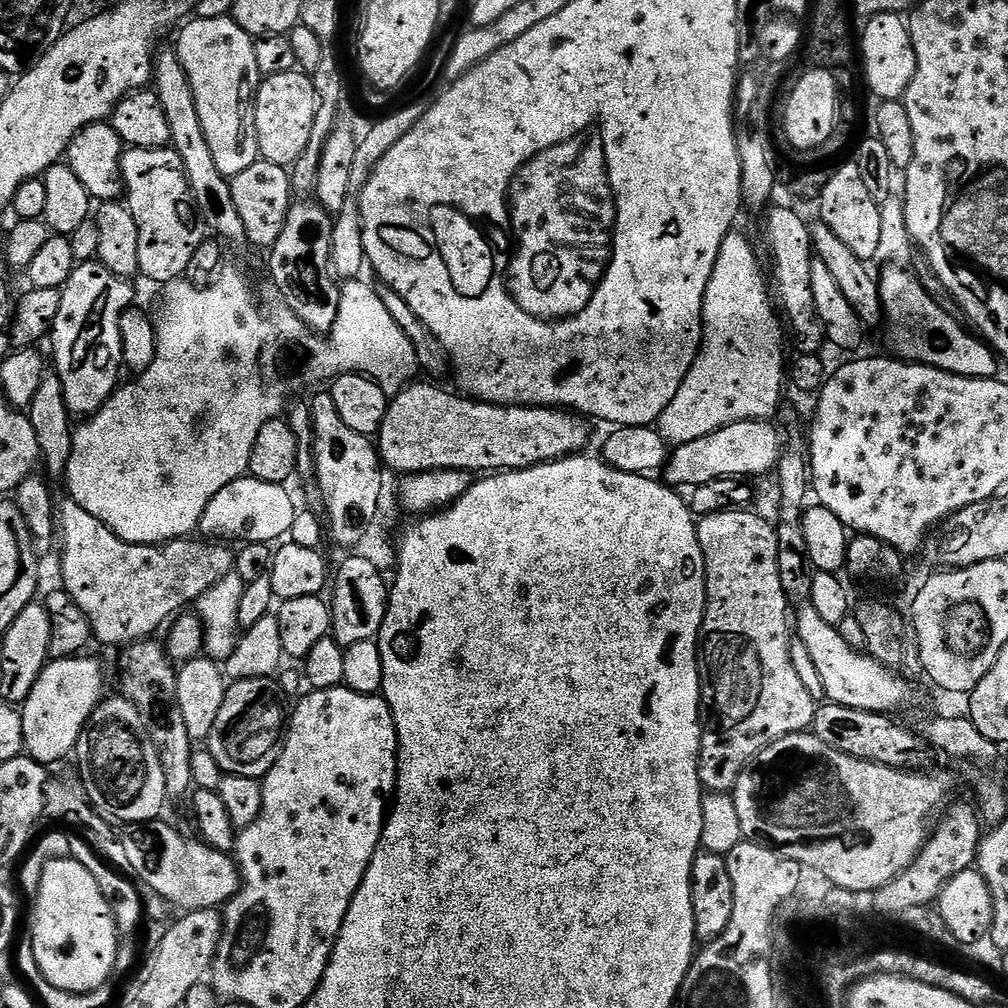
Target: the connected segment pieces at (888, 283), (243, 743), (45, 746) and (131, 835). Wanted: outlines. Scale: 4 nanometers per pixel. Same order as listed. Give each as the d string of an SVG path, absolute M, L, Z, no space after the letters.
M885 267L879 273L878 283L880 285L880 301L884 304L884 315L886 317L886 328L892 331L892 344L896 347L895 355L899 359L915 362L917 364L929 364L932 368L941 368L944 372L953 372L956 376L969 376L979 380L990 380L997 375L1001 361L997 353L979 335L964 333L965 325L959 324L957 317L946 310L939 308L938 304L925 290L921 281L908 273L907 267Z
M263 676L232 680L226 702L218 710L218 722L208 735L206 748L217 759L224 774L260 780L282 758L290 727L290 699L283 692L279 679Z
M88 654L49 662L22 705L20 717L27 755L45 766L53 766L63 756L71 757L80 735L105 696L104 668L98 661L91 660Z
M166 820L128 826L123 831L122 856L131 870L129 873L146 890L152 890L182 908L181 911L189 913L200 909L219 909L240 891L243 880L239 864L229 853L216 851L198 838L186 840Z

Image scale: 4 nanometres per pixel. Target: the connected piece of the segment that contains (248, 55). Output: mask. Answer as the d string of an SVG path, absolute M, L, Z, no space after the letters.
M227 16L205 20L192 18L179 32L174 51L190 78L190 90L194 90L194 106L198 106L198 119L202 121L202 130L214 153L214 163L218 165L220 173L229 178L242 174L242 170L250 170L250 166L261 159L256 129L256 90L260 87L262 77L258 70L258 58L254 58L256 40Z

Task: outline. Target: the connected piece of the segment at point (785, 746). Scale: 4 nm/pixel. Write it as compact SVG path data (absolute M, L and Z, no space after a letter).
M805 730L766 746L744 769L730 795L734 810L738 810L738 822L742 822L745 841L767 844L805 869L821 872L829 885L875 893L918 859L928 843L934 817L949 803L948 795L956 788L955 778L948 772L932 771L891 768L859 760L826 746L822 738Z

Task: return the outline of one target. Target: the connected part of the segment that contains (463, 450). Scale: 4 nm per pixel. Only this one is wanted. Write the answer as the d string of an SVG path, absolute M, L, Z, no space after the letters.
M413 382L408 387L402 389L396 396L391 397L388 409L386 410L386 418L382 422L378 433L378 451L385 469L393 468L399 474L409 474L426 471L440 471L447 468L451 471L462 471L471 474L495 474L498 472L516 472L520 468L529 468L530 466L538 466L546 462L554 462L561 460L567 456L574 456L585 451L584 448L588 444L588 428L583 419L579 415L573 414L568 410L558 408L529 408L527 406L509 406L506 404L486 404L478 400L469 398L464 394L457 394L455 391L447 392L444 388L435 388L435 383L424 382L428 384L419 384Z

